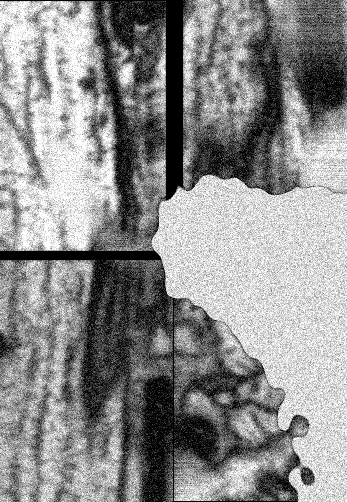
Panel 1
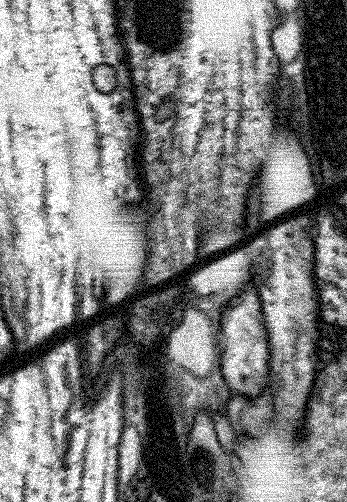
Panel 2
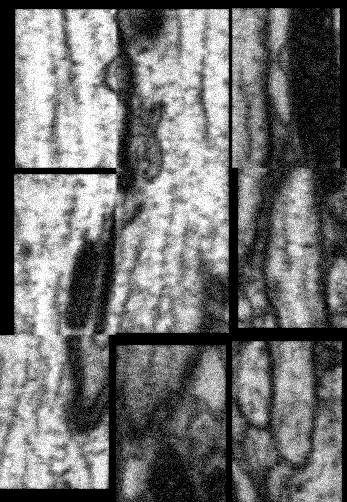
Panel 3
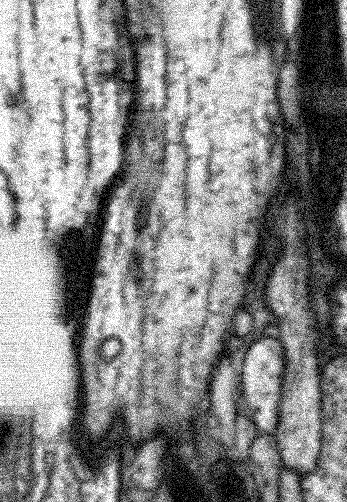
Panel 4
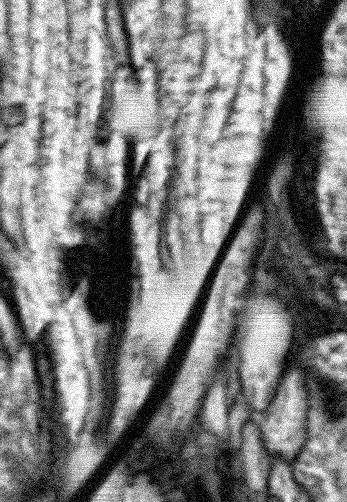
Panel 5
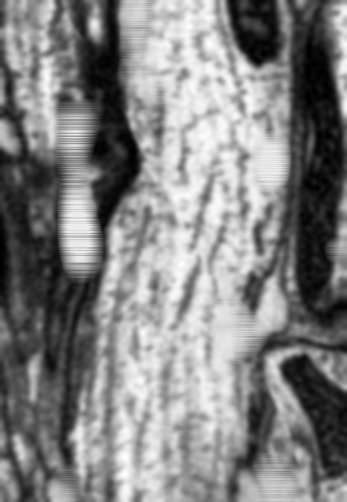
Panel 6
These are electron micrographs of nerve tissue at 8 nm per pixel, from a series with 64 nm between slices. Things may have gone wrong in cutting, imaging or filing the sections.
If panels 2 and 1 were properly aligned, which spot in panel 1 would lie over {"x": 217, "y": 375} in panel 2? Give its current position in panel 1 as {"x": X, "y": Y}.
{"x": 219, "y": 369}

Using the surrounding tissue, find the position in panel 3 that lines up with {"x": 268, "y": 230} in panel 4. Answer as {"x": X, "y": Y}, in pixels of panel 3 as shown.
{"x": 274, "y": 223}

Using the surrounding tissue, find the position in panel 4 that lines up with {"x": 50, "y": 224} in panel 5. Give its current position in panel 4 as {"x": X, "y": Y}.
{"x": 50, "y": 209}

